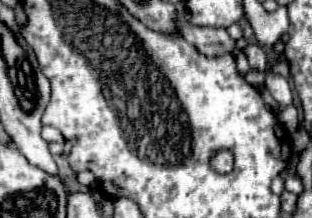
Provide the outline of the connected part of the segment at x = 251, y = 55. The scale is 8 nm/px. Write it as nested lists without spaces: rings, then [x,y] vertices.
[[[250,44],[250,46],[244,48],[244,52],[246,52],[248,62],[250,62],[252,68],[256,68],[256,70],[266,70],[266,66],[268,66],[268,54],[266,54],[264,46],[260,46],[260,44]]]

